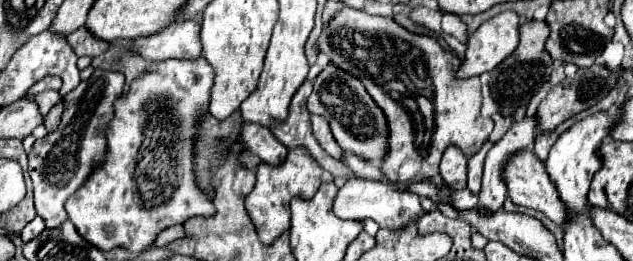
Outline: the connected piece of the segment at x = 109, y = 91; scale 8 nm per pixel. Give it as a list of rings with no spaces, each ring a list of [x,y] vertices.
[[[95,70],[89,80],[81,82],[73,92],[69,92],[69,96],[65,96],[63,100],[65,112],[59,128],[41,140],[35,140],[29,152],[29,176],[33,180],[37,214],[45,220],[47,230],[59,228],[67,220],[67,212],[63,208],[65,200],[85,182],[85,176],[93,172],[93,168],[101,162],[101,156],[105,154],[105,124],[113,118],[113,100],[123,94],[123,84],[125,84],[125,76],[121,72]]]

